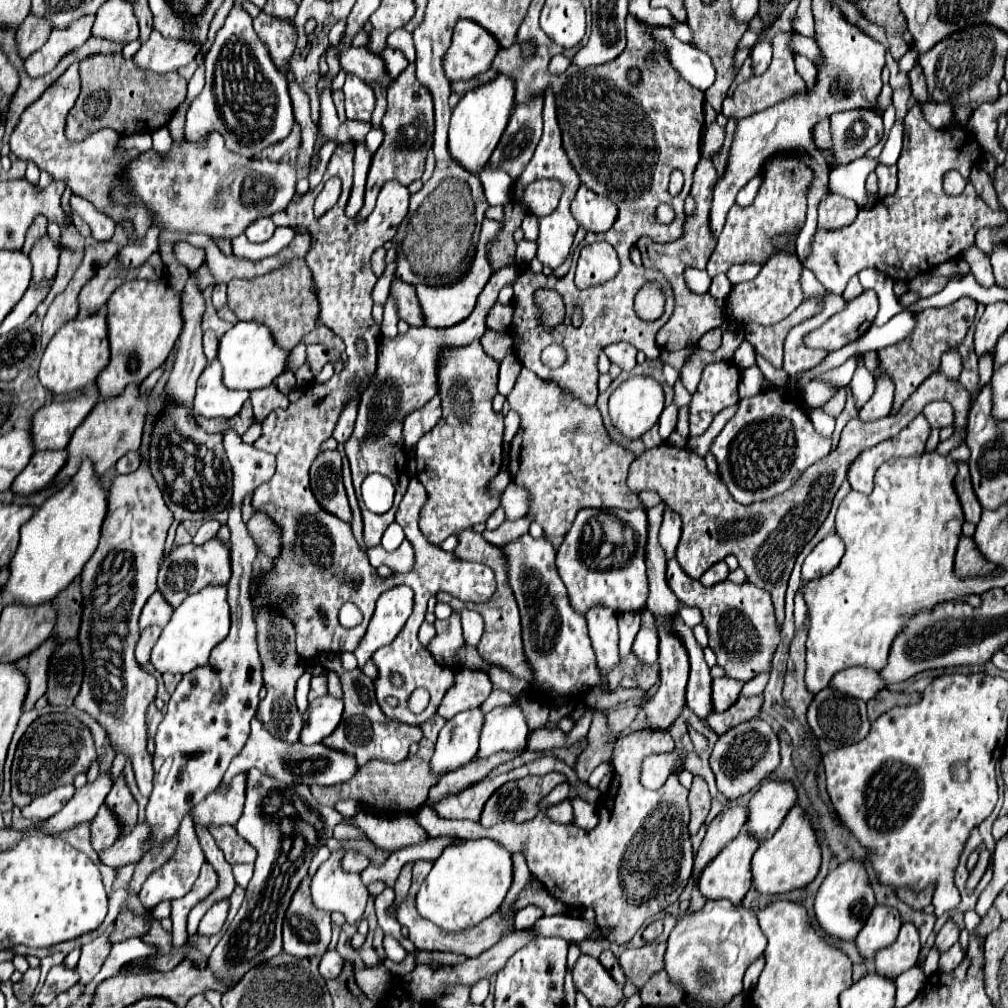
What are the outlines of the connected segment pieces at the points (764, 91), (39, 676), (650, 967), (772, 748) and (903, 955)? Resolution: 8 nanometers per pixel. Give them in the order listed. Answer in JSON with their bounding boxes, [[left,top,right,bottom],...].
[[722,31,806,117],[14,637,58,711],[620,941,666,987],[710,717,780,799],[876,923,920,979]]

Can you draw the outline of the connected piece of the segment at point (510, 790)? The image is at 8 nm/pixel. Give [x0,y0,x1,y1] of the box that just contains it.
[480,773,564,827]

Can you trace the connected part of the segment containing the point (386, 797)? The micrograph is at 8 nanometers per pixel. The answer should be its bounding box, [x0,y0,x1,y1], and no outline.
[310,757,436,815]

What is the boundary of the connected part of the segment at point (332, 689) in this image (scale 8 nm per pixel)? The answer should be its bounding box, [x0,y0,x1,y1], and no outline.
[328,675,344,699]

